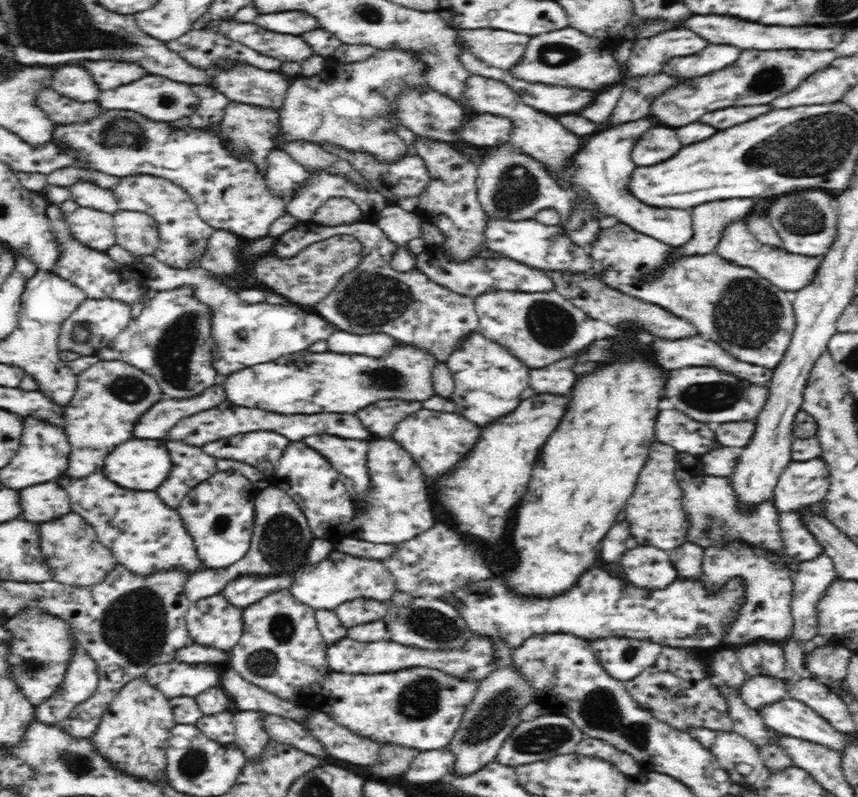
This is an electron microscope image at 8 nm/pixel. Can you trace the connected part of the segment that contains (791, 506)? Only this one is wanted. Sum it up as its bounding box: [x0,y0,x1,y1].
[771,457,830,515]

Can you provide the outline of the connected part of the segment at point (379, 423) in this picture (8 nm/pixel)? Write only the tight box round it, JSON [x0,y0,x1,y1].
[356,399,422,438]

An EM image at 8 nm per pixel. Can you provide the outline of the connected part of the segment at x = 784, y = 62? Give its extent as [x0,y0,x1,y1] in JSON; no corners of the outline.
[650,50,836,126]

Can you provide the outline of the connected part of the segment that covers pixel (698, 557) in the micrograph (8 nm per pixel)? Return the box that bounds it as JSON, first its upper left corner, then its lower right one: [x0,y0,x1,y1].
[669,542,704,580]

